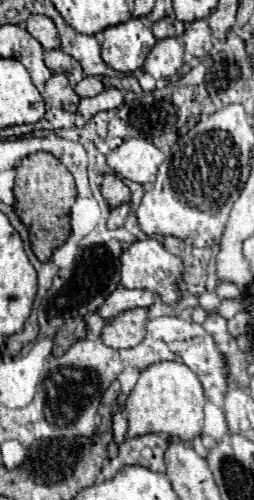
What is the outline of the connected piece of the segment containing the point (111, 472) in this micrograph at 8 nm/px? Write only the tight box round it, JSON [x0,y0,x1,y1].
[102,435,168,479]

